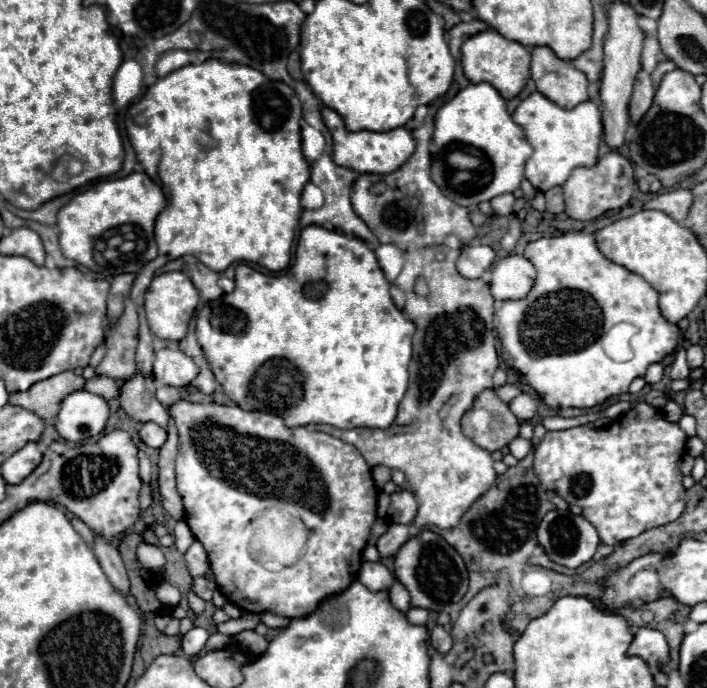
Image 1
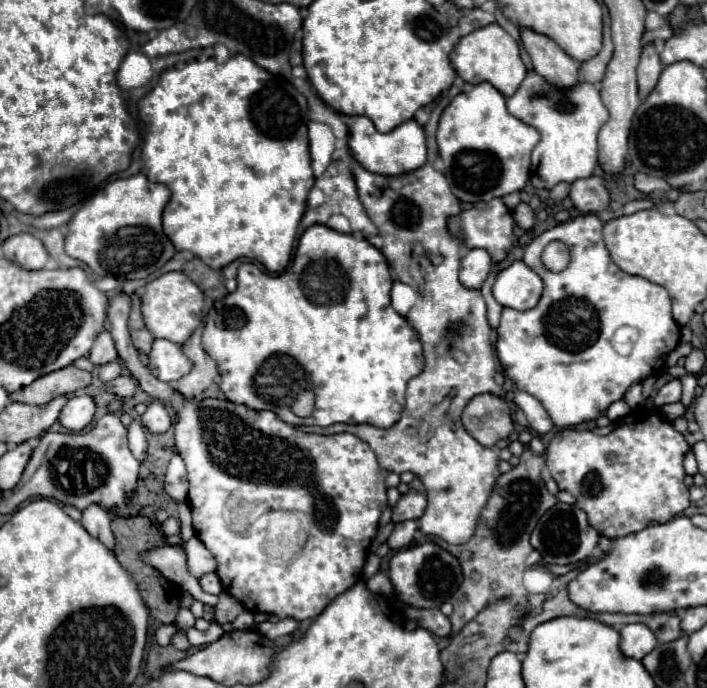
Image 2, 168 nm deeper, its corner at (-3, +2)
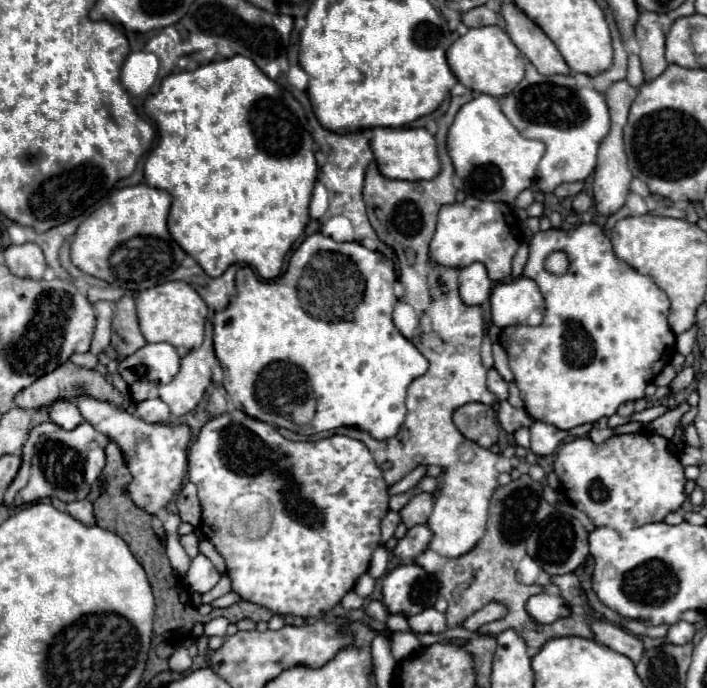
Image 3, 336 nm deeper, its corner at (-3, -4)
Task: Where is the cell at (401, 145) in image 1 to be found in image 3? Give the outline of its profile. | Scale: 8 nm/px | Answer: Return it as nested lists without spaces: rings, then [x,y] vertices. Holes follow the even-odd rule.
[[[378,128],[378,140],[370,140],[378,170],[392,180],[430,180],[440,172],[436,156],[436,140],[424,128]]]

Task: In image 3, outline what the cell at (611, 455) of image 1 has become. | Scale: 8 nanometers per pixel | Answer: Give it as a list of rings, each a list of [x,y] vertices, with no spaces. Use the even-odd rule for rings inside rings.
[[[642,430],[638,434],[622,434],[602,444],[590,438],[576,438],[558,448],[554,458],[554,474],[560,480],[568,500],[582,510],[596,528],[612,528],[624,534],[636,526],[664,522],[686,500],[684,466],[680,464],[672,440]]]

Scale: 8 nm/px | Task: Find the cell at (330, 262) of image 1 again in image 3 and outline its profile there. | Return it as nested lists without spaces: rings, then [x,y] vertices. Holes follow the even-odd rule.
[[[316,232],[312,236],[308,236],[302,246],[293,252],[292,258],[288,263],[287,271],[285,271],[279,278],[274,281],[260,280],[252,268],[244,266],[236,272],[236,298],[228,304],[228,308],[224,308],[222,312],[216,312],[214,316],[214,352],[216,352],[216,358],[218,362],[222,364],[224,368],[224,388],[226,388],[226,394],[230,392],[230,402],[246,412],[248,416],[254,416],[258,420],[264,420],[264,422],[272,422],[272,424],[286,424],[288,430],[294,430],[296,426],[290,424],[290,422],[280,422],[280,416],[288,418],[290,420],[290,414],[292,414],[292,406],[296,402],[300,402],[302,394],[306,394],[306,388],[302,388],[302,372],[308,374],[308,384],[314,392],[314,398],[318,402],[318,410],[316,410],[316,416],[314,420],[308,424],[308,426],[300,426],[298,432],[304,432],[304,434],[316,434],[316,432],[326,432],[326,430],[336,430],[342,426],[354,426],[360,430],[370,432],[376,440],[386,440],[386,438],[392,438],[398,428],[402,426],[404,422],[404,416],[406,416],[406,406],[404,406],[404,398],[406,398],[406,388],[412,380],[416,380],[418,376],[422,376],[426,370],[428,370],[428,360],[422,356],[422,352],[410,342],[406,340],[398,328],[394,326],[392,322],[392,310],[394,310],[394,304],[398,302],[398,298],[394,296],[394,282],[396,282],[396,272],[394,272],[394,264],[392,260],[388,260],[386,256],[382,256],[380,252],[372,252],[368,248],[359,242],[334,242],[332,238]]]

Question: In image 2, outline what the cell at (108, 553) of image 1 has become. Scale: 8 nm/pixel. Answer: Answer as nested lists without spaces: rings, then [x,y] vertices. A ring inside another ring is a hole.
[[[90,504],[86,510],[82,510],[82,520],[80,524],[94,536],[98,538],[106,548],[114,548],[114,534],[110,530],[110,512],[106,512],[98,504]]]

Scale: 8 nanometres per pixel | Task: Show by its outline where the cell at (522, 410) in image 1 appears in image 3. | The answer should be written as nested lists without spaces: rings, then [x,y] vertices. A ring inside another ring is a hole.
[[[534,420],[530,426],[530,448],[534,454],[554,454],[564,438],[566,434],[554,424]]]

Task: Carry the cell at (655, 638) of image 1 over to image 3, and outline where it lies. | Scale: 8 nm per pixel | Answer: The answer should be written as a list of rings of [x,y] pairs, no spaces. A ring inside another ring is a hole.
[[[596,620],[592,624],[592,630],[596,634],[596,640],[604,646],[608,646],[610,650],[628,656],[632,662],[638,662],[644,654],[644,644],[642,640],[638,640],[636,636],[632,636],[626,628],[616,626],[612,622],[604,622],[604,620]]]

